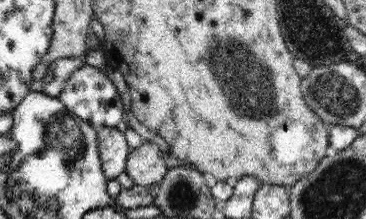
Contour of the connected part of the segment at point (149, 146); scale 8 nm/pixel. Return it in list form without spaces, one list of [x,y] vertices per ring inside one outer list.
[[[143,141],[139,147],[130,150],[125,173],[135,185],[157,186],[169,171],[164,155],[155,143]]]

